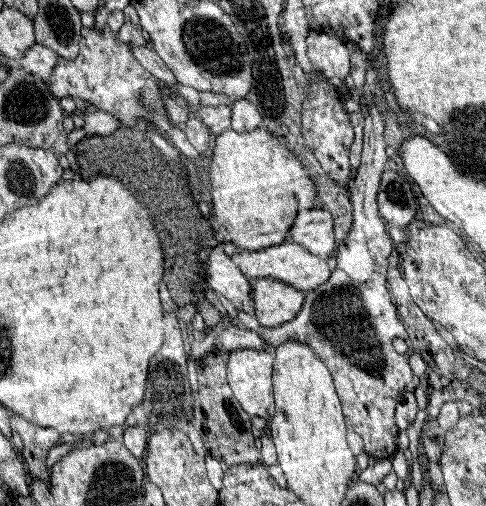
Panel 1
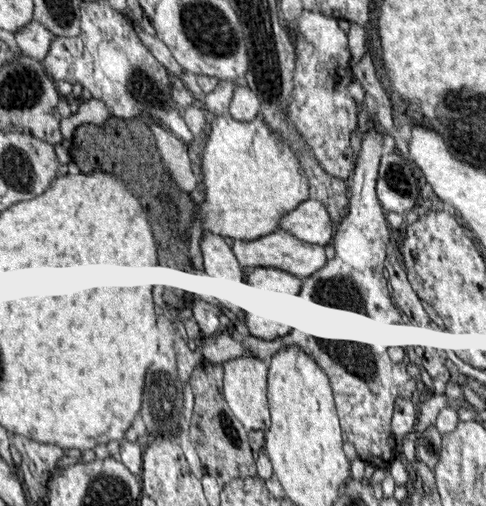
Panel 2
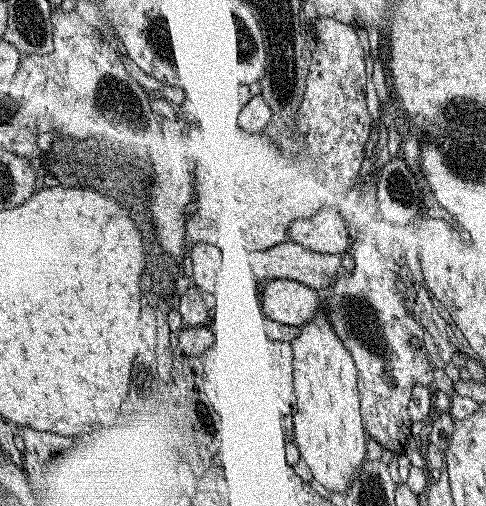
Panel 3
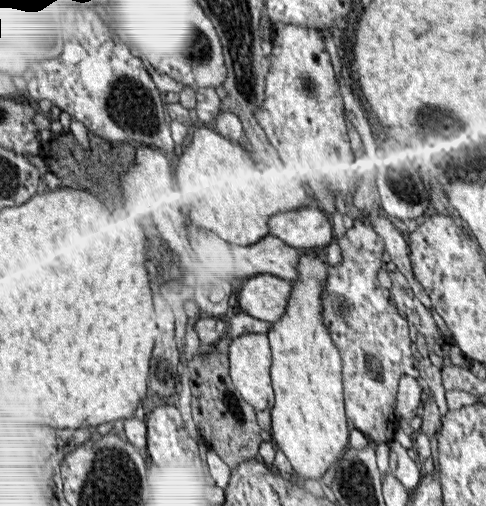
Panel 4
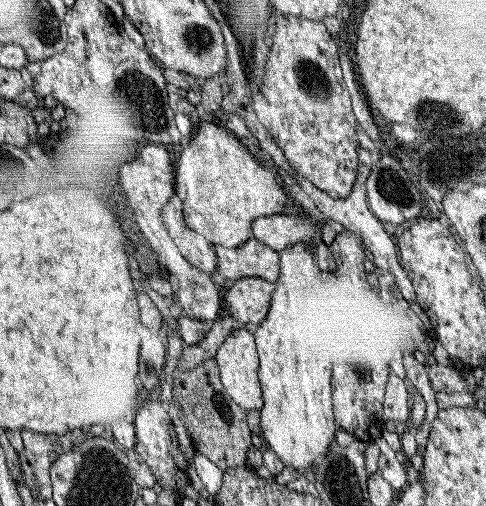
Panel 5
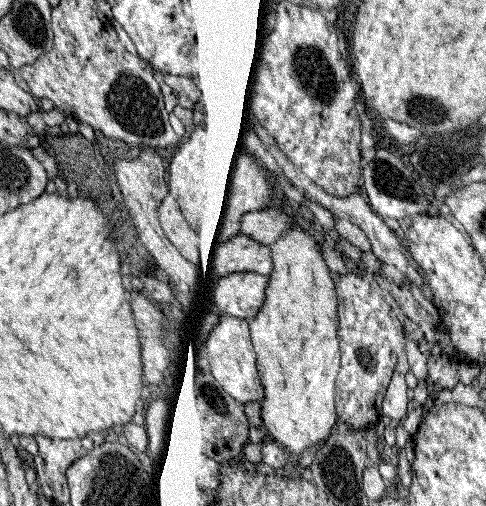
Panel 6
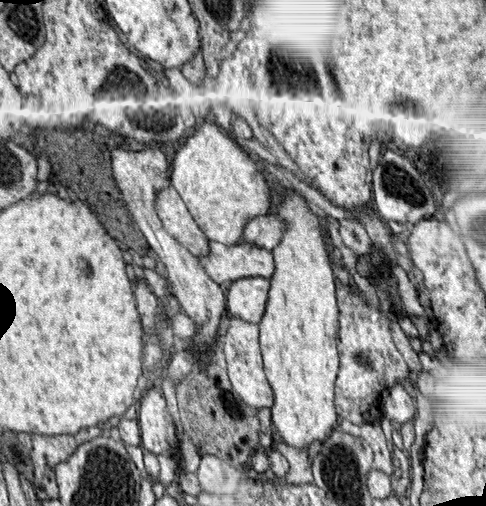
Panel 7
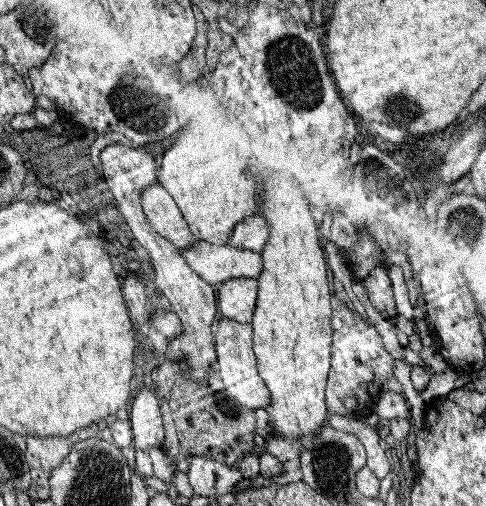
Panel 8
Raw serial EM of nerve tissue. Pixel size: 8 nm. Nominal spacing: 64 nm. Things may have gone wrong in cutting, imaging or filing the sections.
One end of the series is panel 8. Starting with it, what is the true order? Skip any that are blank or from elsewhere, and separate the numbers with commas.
8, 7, 6, 5, 4, 3, 2, 1

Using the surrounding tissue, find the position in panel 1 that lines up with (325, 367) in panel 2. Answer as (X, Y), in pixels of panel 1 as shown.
(326, 353)

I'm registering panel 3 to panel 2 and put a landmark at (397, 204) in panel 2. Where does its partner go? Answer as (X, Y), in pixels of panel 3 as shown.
(399, 215)

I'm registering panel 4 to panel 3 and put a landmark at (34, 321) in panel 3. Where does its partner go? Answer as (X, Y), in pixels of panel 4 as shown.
(47, 313)

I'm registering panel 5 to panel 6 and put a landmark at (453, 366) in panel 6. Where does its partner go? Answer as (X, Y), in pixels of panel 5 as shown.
(444, 369)

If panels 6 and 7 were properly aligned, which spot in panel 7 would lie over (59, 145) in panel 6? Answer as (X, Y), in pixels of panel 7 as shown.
(61, 142)

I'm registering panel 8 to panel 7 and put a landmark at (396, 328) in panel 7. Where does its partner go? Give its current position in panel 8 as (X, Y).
(392, 330)

